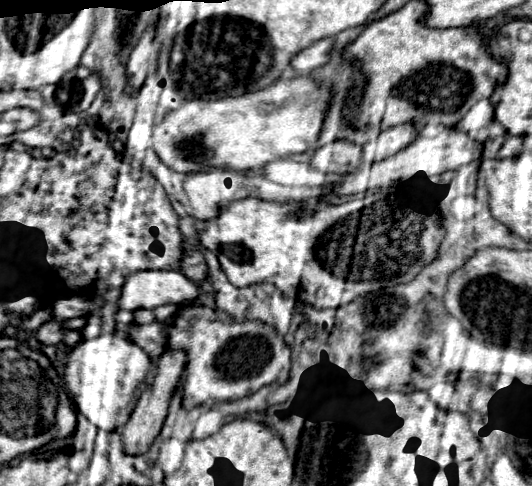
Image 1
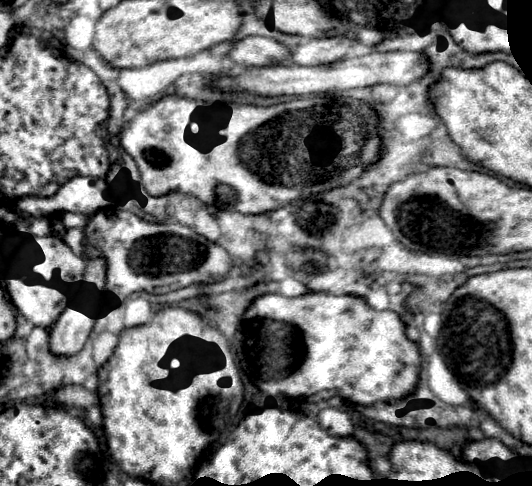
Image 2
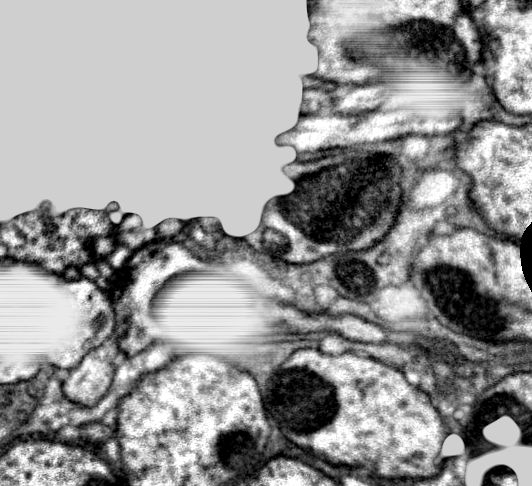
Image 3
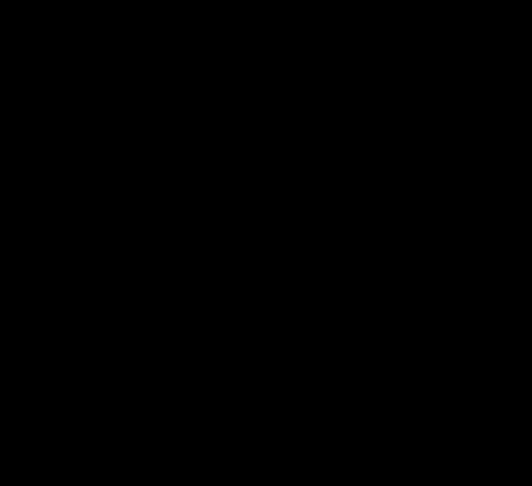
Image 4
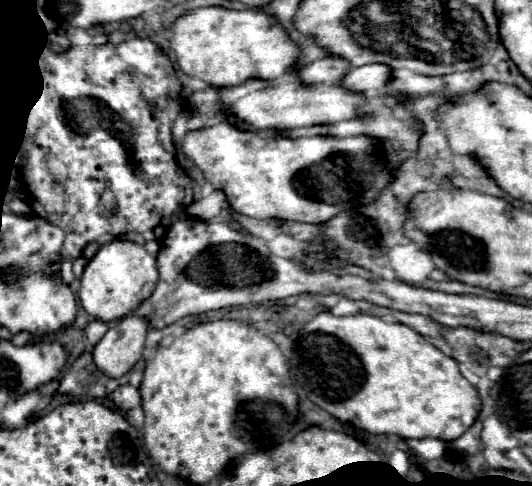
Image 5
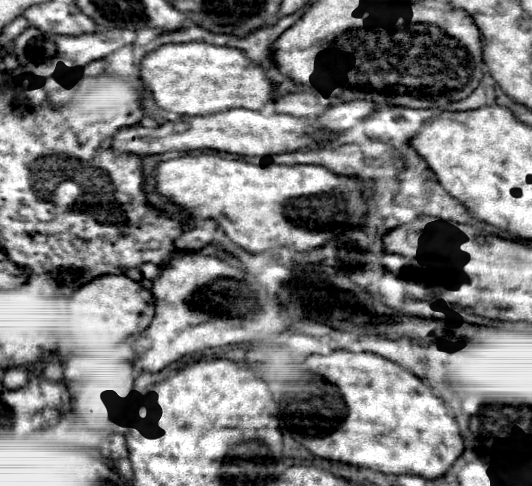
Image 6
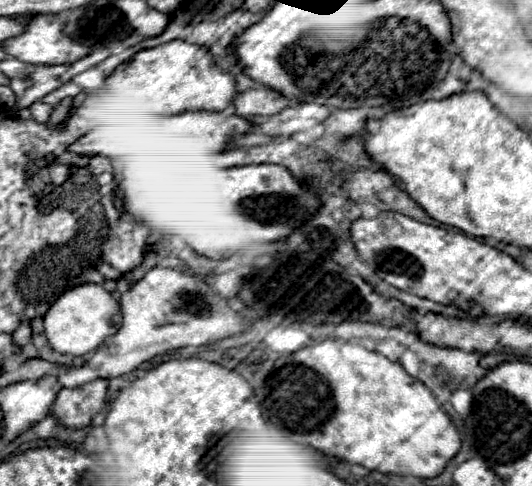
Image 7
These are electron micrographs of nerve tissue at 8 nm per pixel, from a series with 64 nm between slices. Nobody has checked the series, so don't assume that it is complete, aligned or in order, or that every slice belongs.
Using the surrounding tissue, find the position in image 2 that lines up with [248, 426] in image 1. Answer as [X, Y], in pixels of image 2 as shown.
[184, 313]

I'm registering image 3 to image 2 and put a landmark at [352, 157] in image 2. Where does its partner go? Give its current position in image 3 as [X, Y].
[389, 216]

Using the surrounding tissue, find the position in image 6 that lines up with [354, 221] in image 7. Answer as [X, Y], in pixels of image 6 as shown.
[381, 228]

